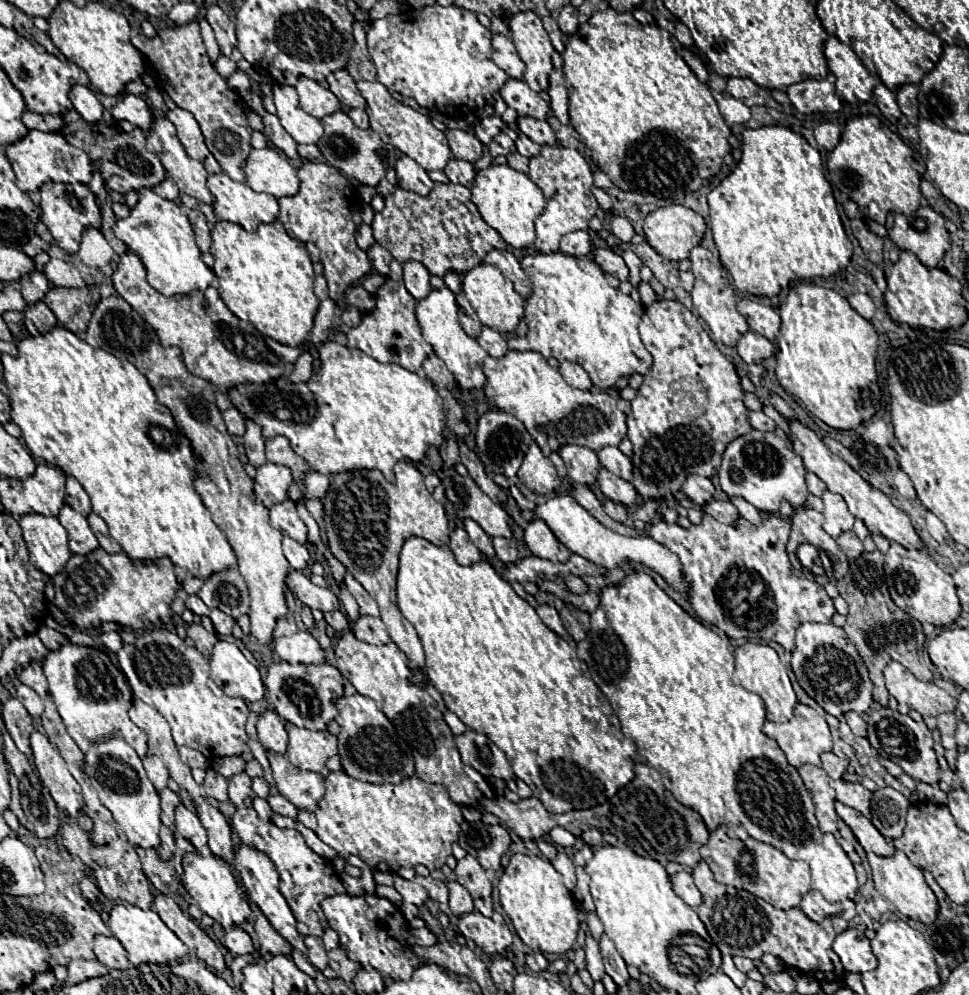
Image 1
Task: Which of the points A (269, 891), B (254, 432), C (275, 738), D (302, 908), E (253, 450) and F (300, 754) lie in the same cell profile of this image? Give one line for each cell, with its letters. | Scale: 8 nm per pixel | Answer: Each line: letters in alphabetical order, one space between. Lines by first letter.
A
B E
C
D
F

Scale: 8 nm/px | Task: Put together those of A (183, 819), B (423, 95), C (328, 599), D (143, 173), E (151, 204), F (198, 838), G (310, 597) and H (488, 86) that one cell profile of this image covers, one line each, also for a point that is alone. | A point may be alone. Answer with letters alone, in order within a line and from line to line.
A F
B H
C G
D
E

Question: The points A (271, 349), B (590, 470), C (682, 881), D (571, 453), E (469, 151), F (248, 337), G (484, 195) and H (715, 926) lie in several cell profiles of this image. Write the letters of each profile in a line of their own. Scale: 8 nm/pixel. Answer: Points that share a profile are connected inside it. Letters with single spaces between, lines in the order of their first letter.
A F
B D
C
E
G
H

